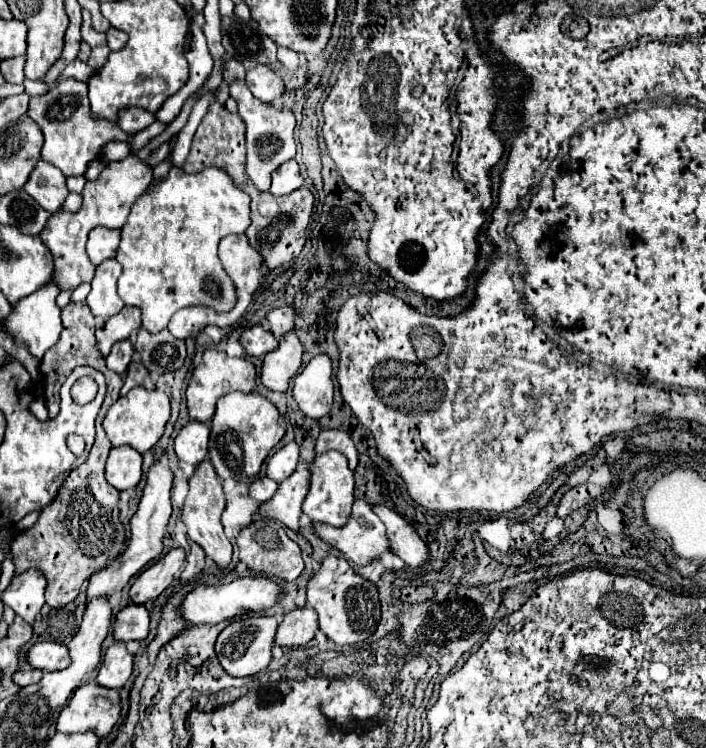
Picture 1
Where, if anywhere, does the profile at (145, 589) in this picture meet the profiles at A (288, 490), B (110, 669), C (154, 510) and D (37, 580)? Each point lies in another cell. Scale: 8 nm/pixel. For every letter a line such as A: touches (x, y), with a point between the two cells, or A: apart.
A: apart
B: apart
C: touches (151, 562)
D: apart

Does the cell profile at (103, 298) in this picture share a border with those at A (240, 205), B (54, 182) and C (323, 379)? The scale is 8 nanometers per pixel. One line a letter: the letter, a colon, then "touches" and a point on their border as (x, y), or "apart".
A: touches (117, 281)
B: apart
C: apart

